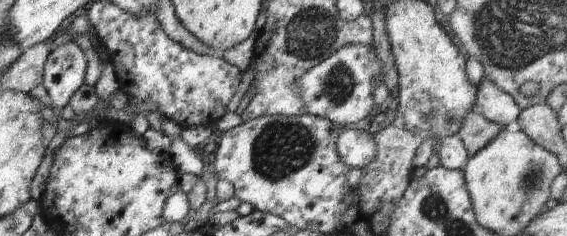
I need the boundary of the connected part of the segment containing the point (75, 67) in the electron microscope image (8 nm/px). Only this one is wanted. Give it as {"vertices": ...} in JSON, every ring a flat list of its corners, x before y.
{"vertices":[[69,40,66,43,58,46,47,56,47,61,44,65,42,83,49,94,51,104,53,104,55,116,57,116,57,121,55,123,58,123,58,115,61,114,63,107,67,105,68,101,71,99,71,96,81,87,81,85,85,84,87,68,88,61,86,55,84,54,84,51,81,49,81,47,79,47,79,45,73,40]]}

